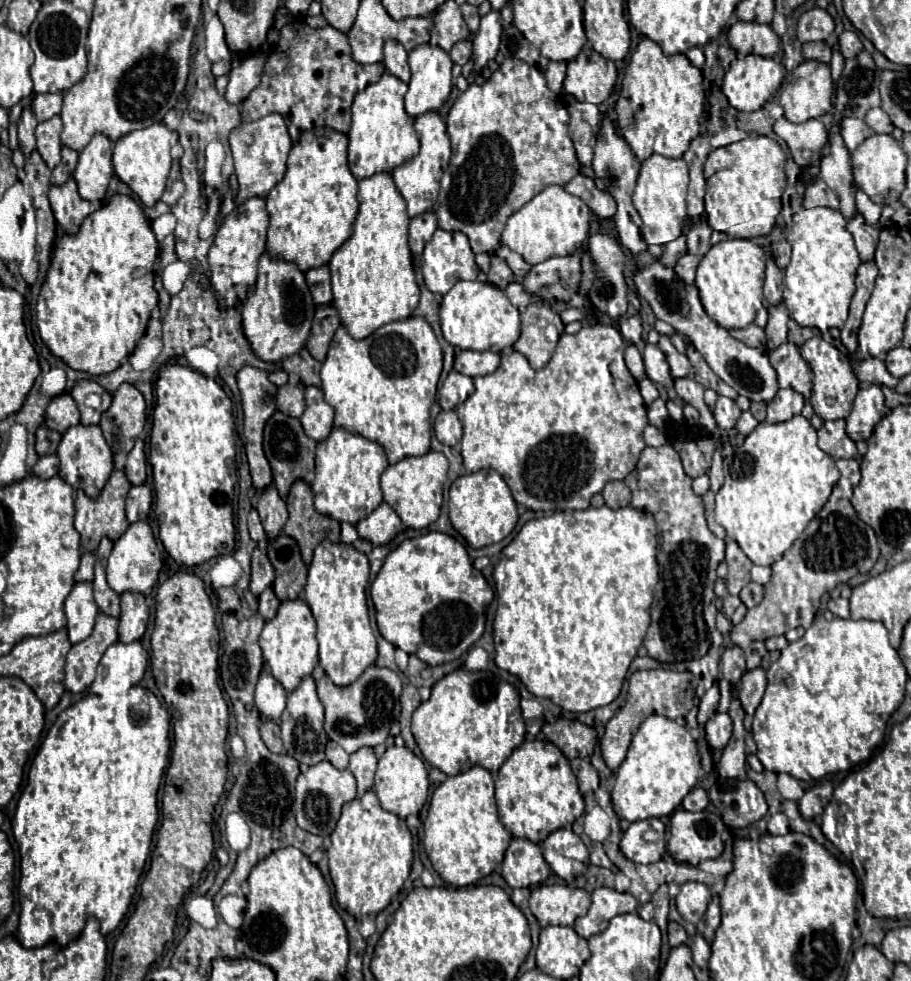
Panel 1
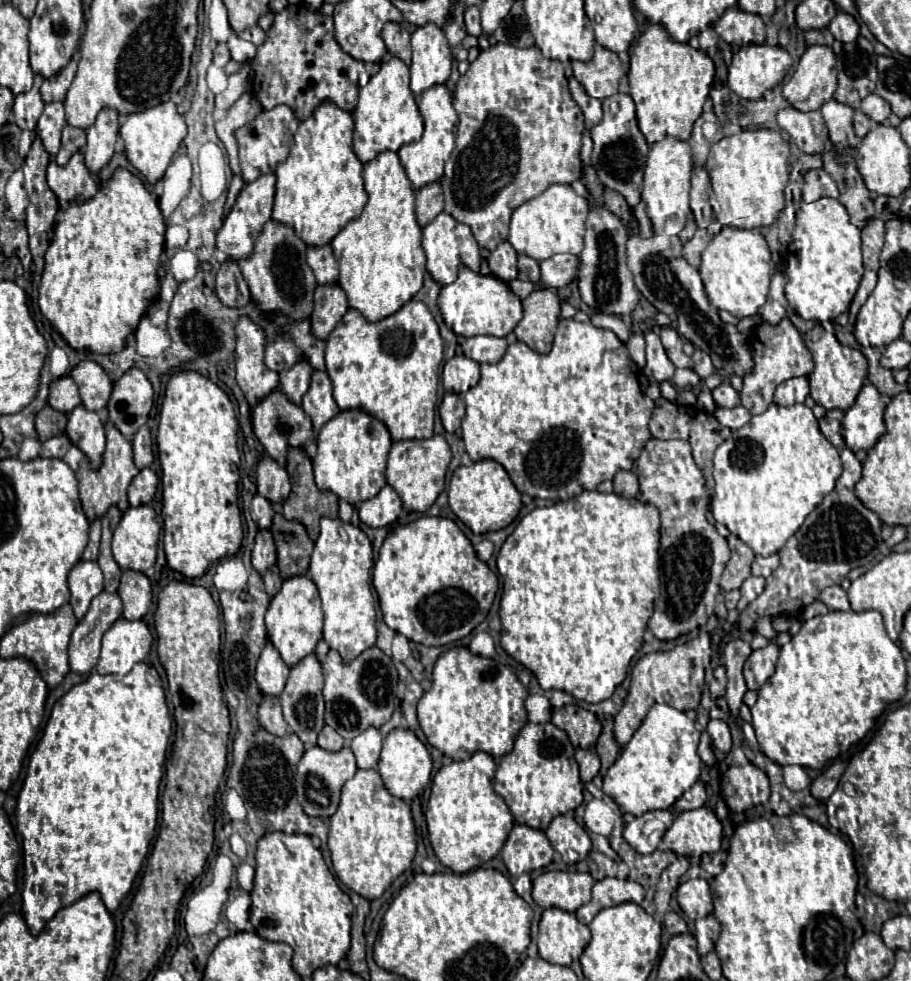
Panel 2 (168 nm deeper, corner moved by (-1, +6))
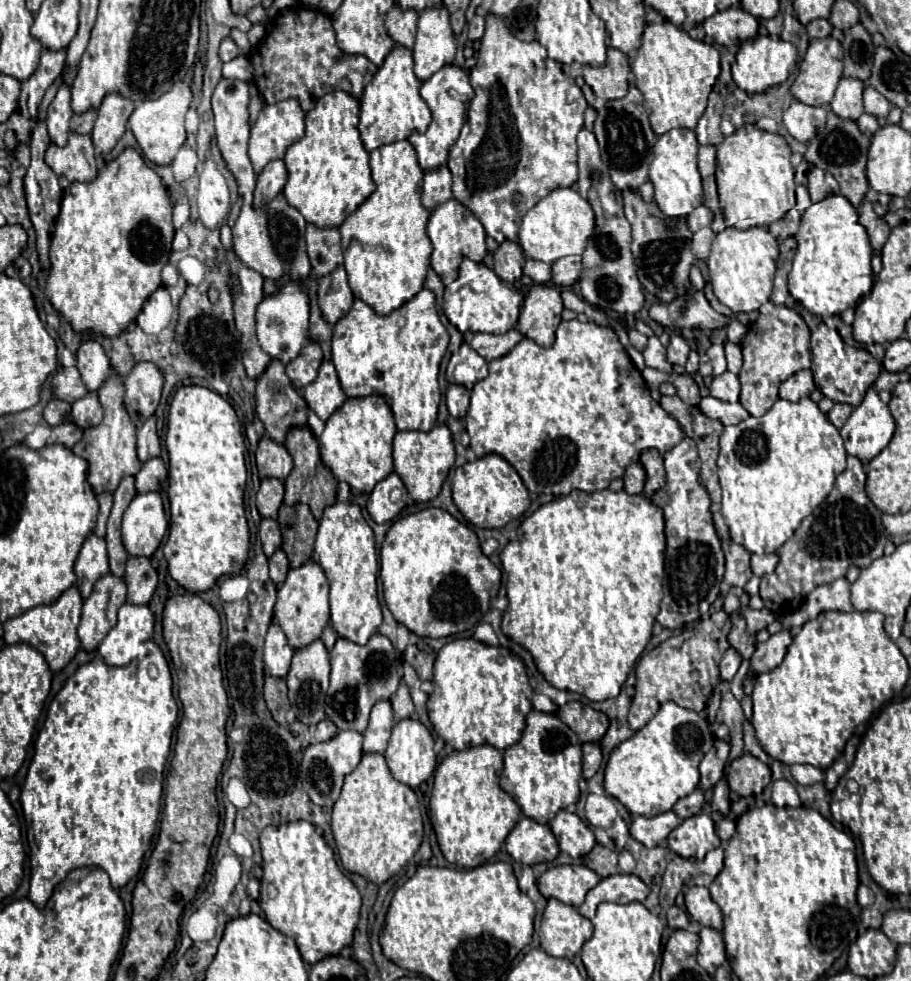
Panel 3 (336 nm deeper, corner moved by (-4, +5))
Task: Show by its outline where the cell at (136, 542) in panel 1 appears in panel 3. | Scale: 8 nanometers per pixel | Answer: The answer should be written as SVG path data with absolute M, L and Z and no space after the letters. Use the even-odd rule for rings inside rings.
M158 493L136 495L122 519L122 543L130 557L152 557L160 545L168 521Z

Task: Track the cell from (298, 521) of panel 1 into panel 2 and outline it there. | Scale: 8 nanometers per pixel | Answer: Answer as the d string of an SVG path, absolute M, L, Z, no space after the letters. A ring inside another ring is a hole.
M293 446L289 448L289 454L287 454L287 472L291 476L291 494L283 502L283 516L287 520L301 522L307 528L311 540L315 540L317 534L319 534L319 520L321 520L321 516L327 516L327 518L335 518L337 516L337 502L339 502L339 498L333 492L329 492L329 490L323 492L323 490L319 490L315 486L311 458L305 454L303 448L293 448Z

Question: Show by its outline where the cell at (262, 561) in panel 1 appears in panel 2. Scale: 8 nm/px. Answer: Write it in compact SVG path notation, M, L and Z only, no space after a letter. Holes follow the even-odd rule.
M259 530L259 532L257 532L251 560L253 560L253 568L255 568L257 572L261 572L261 574L263 574L269 566L273 566L273 564L277 562L275 542L273 542L271 530Z

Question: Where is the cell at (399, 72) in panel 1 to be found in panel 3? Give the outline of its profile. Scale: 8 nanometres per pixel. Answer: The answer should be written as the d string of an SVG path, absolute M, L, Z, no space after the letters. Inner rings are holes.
M394 5L386 15L386 31L398 45L412 49L416 39L416 21L416 11L402 11L398 5Z

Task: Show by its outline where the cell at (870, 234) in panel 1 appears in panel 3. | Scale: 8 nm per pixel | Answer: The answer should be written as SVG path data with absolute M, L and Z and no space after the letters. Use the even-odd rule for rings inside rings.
M828 115L828 123L826 123L826 129L814 137L810 143L808 143L808 151L804 153L804 157L820 167L820 169L826 169L834 175L834 179L840 183L840 189L842 189L842 195L852 203L854 209L858 209L868 193L868 179L864 175L864 167L866 167L866 153L868 153L868 147L870 147L870 139L866 135L860 133L860 129L856 127L856 121L844 121L844 119L836 119L836 115Z

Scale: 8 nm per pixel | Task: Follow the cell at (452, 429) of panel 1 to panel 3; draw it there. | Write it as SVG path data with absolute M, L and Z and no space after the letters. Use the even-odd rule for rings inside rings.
M450 385L446 393L446 405L454 419L462 419L470 405L470 391L460 385Z

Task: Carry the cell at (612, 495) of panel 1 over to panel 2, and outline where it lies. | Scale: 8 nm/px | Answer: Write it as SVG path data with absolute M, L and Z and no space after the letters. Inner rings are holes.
M621 470L615 474L613 478L613 484L615 484L615 492L623 498L635 498L637 494L637 474L631 472L631 470Z

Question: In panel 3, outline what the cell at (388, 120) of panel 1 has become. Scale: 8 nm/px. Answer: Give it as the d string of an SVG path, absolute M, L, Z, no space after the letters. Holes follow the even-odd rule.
M396 45L384 65L374 75L372 83L364 89L360 97L360 137L366 147L366 151L374 151L376 147L404 141L414 131L424 133L430 125L430 109L426 101L420 97L420 81L414 75L414 63L412 63L412 51L406 47Z

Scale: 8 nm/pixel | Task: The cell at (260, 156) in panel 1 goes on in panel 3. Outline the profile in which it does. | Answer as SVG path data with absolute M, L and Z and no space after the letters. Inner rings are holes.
M286 99L274 105L264 105L260 111L256 123L250 129L250 141L248 141L248 155L254 165L254 173L260 173L266 163L274 159L282 159L286 149L300 141L304 137L304 111L296 103L296 99Z

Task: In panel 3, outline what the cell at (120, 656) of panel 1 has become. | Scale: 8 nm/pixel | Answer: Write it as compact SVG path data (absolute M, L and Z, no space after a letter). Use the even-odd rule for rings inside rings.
M124 603L118 609L118 623L98 645L98 655L110 667L124 667L138 657L140 647L152 639L154 617L146 605Z

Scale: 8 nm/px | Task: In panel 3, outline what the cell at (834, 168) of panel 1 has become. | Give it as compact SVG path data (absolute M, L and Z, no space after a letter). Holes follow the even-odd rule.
M842 79L830 103L830 111L840 119L856 121L864 113L862 91L864 91L864 83L860 83L858 79Z

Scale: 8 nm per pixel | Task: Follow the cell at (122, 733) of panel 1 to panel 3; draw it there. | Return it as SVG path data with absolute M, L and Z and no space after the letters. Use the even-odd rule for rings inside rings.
M152 641L146 645L146 657L140 663L132 661L128 667L108 667L96 657L88 665L82 665L52 699L20 795L30 849L28 898L38 909L46 907L54 889L74 869L88 865L104 869L116 891L138 875L162 807L164 765L171 753L177 718L170 667Z

